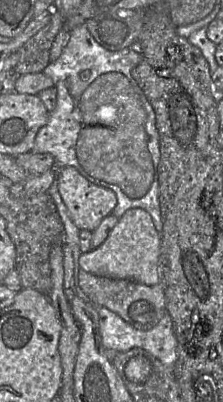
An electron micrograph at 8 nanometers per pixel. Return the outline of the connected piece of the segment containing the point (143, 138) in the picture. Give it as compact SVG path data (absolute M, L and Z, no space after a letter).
M85 25L77 26L73 30L71 30L70 39L60 57L57 60L50 62L43 71L43 73L46 76L50 77L54 82L55 88L57 90L57 104L55 109L50 112L47 124L40 128L37 132L34 146L31 152L50 154L51 156L53 156L56 161L55 169L57 170L57 172L59 168L62 167L73 167L89 182L104 188L111 189L117 197L117 204L112 212L112 215L116 216L117 218L120 218L128 209L144 209L150 214L156 230L161 234L163 229L163 222L160 213L159 202L159 134L156 128L156 118L154 110L148 99L144 95L142 89L138 86L132 76L132 70L140 63L141 59L141 53L129 48L124 48L120 51L109 51L105 49L93 38Z

